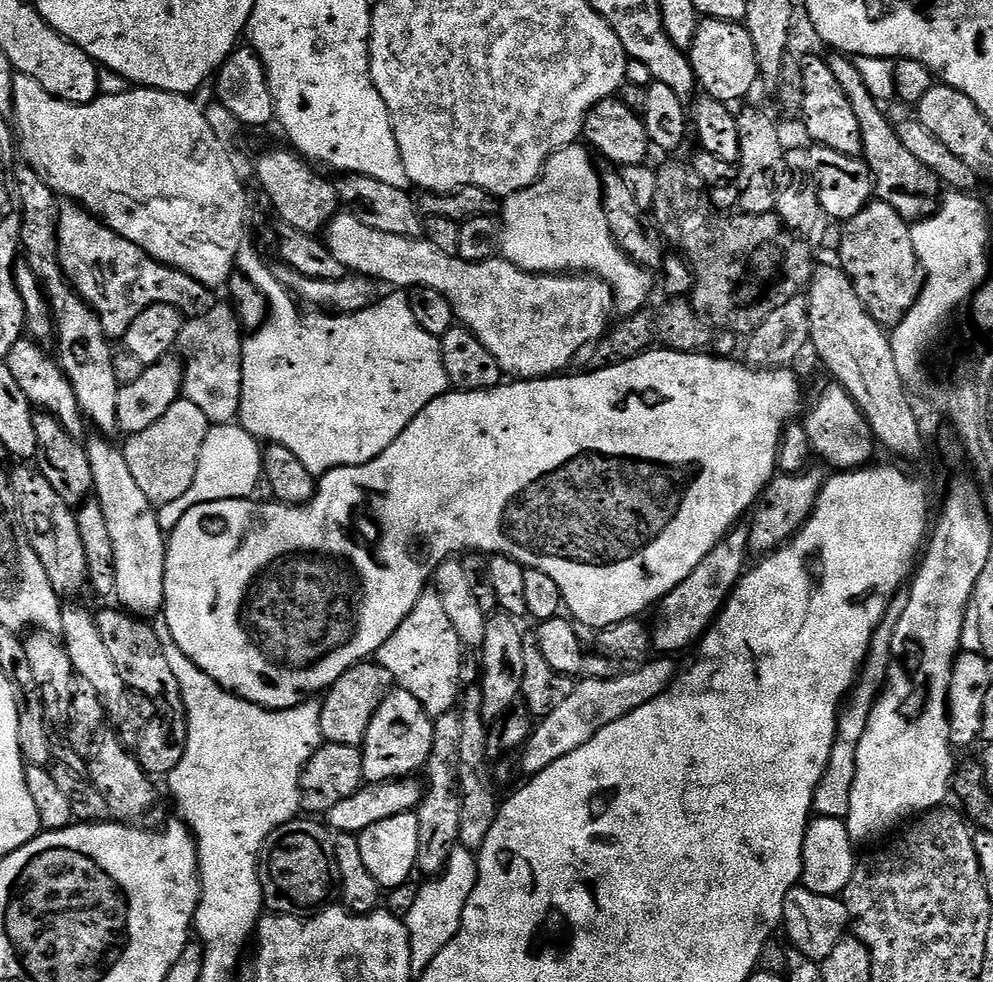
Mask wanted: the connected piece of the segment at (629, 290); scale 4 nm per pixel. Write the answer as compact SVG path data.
M577 142L558 150L544 164L540 176L530 186L518 190L513 196L503 197L498 219L502 225L500 252L503 259L524 272L541 274L591 274L599 276L612 288L617 313L631 314L641 311L652 292L653 273L627 256L612 237L604 213L604 192L600 189L600 172L592 165L593 153Z

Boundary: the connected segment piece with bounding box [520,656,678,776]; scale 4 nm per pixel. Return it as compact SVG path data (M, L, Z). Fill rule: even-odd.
M668 656L645 661L636 669L629 669L615 679L590 679L585 677L575 683L569 698L550 715L543 717L533 729L531 738L524 745L520 758L522 768L528 776L533 776L553 765L559 758L584 746L598 732L626 714L640 709L646 702L664 693L675 681L678 668Z

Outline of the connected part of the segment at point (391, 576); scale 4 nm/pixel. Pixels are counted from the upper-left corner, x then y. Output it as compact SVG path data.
M649 350L641 356L635 356L621 364L612 364L609 368L581 371L581 376L557 374L538 380L517 379L515 382L508 382L512 384L504 382L497 387L487 388L484 392L449 390L443 396L439 396L434 402L430 402L430 406L426 406L426 410L418 413L414 418L414 422L410 422L410 426L406 426L406 430L402 430L402 434L398 434L398 438L394 438L394 442L390 446L386 446L386 450L382 450L382 454L378 454L378 458L374 458L370 462L359 464L358 466L331 468L329 472L325 472L323 476L319 477L316 494L312 497L309 504L301 504L299 506L281 504L279 502L259 504L259 499L249 498L247 500L219 500L218 502L206 502L202 506L194 506L194 510L190 510L185 514L182 522L178 522L178 526L166 540L165 594L162 613L170 624L170 631L173 635L174 642L190 658L190 661L194 662L194 665L205 671L214 682L220 684L226 691L232 692L234 695L240 696L242 699L246 699L260 707L274 711L284 711L287 708L296 707L300 703L306 703L307 700L319 697L321 694L327 692L334 682L338 682L338 678L342 678L342 674L346 674L346 670L350 670L354 665L363 664L369 658L375 657L379 653L380 647L386 642L386 638L390 638L390 634L394 634L394 630L398 630L398 626L402 626L406 614L410 614L410 610L414 610L414 602L418 602L420 595L433 583L436 568L445 564L447 560L459 557L463 552L505 556L514 562L518 562L525 569L533 568L534 570L542 570L542 574L550 574L550 579L558 582L558 590L562 590L564 608L567 611L572 611L573 614L571 613L571 615L581 625L584 623L586 627L593 628L593 630L608 628L610 625L617 624L623 620L631 620L639 617L641 614L644 614L640 612L646 611L651 604L652 607L659 605L660 601L664 599L664 596L670 594L670 590L674 590L674 586L678 586L688 577L694 570L694 566L698 566L698 562L702 562L702 558L706 558L706 554L710 554L710 550L714 550L714 546L718 546L720 539L741 523L740 515L744 511L747 513L759 501L760 497L764 494L766 485L770 483L773 476L777 475L778 461L780 458L780 439L784 437L784 430L801 415L800 380L792 373L792 370L788 368L778 368L775 370L770 368L758 369L744 362L739 364L737 360L736 358L725 358L717 354Z

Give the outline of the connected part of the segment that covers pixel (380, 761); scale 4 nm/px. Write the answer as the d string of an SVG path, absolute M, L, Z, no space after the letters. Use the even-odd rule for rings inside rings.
M393 687L392 691L388 693L388 697L382 702L382 706L378 706L374 718L370 718L370 726L366 730L366 738L362 745L364 753L362 770L364 771L365 781L370 784L381 784L387 780L403 780L415 777L417 775L416 771L419 768L421 771L427 765L432 753L433 742L433 717L428 716L426 710L422 710L422 702L418 702L418 698L414 698L414 694L410 694L401 688Z

